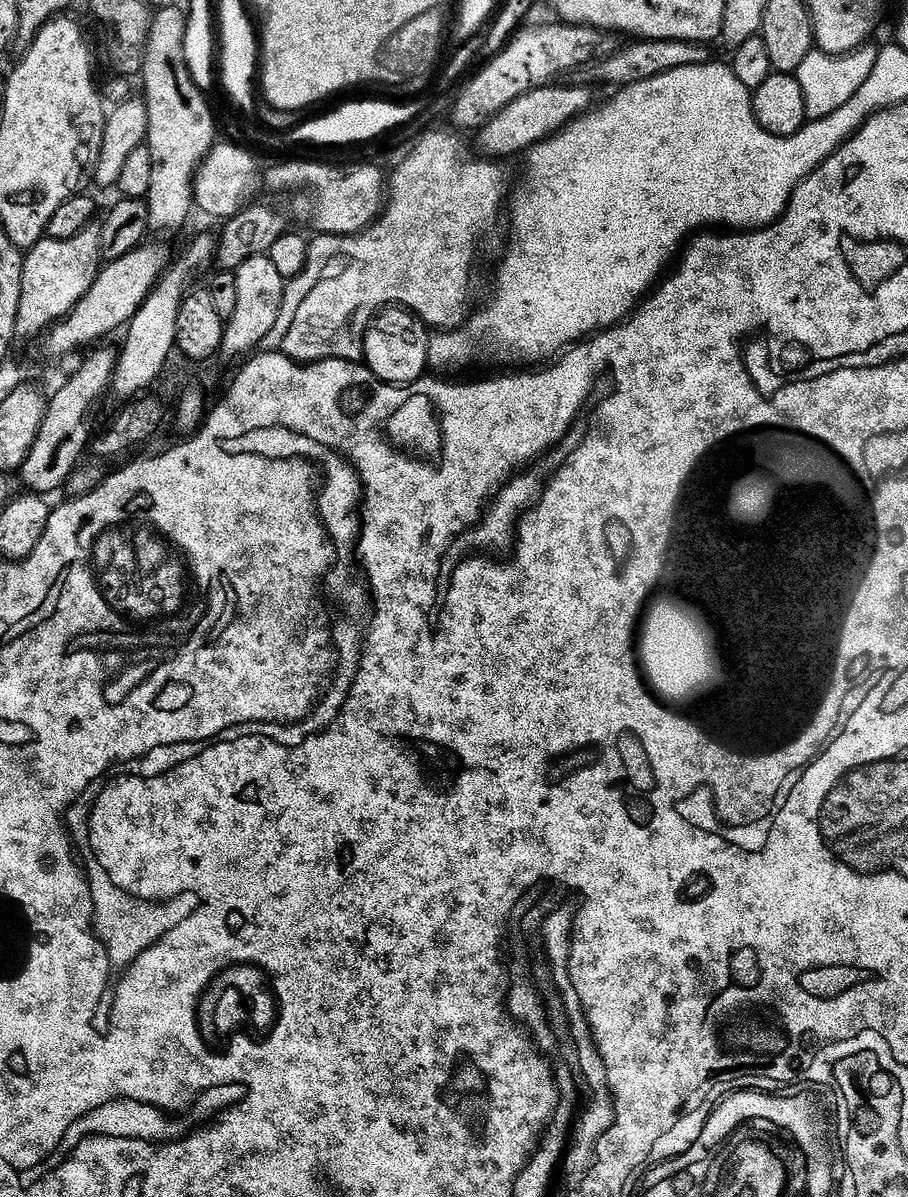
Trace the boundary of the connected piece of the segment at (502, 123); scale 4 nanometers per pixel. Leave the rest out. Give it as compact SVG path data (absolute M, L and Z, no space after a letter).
M549 82L541 88L532 88L526 94L518 94L514 102L506 102L498 114L494 114L478 129L483 151L492 158L505 158L511 152L523 153L539 140L545 140L559 128L563 128L575 116L580 116L593 107L592 92L580 84Z

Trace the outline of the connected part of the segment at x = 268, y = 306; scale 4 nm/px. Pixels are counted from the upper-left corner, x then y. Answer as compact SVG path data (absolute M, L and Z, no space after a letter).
M266 254L246 258L246 262L239 264L234 271L238 286L238 299L234 305L234 314L230 314L230 318L224 321L224 337L220 347L225 353L228 351L248 354L257 347L255 344L259 340L270 336L284 301L286 278L282 274L278 274L274 262L270 262L270 258Z

